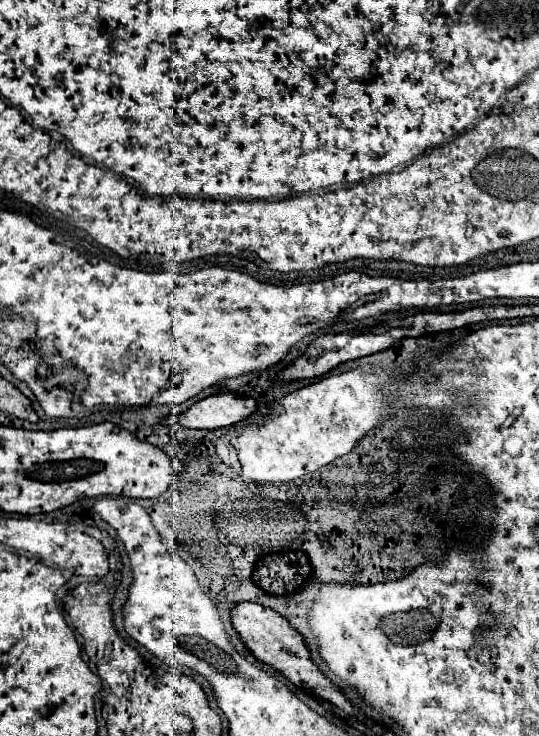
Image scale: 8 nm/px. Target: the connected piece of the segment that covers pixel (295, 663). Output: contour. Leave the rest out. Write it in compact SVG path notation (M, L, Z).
M240 602L232 608L230 612L232 616L232 624L236 628L236 632L240 634L240 640L244 642L244 646L252 652L252 656L258 662L264 662L268 666L272 666L276 672L280 672L284 678L288 678L294 686L302 686L308 692L312 692L314 696L330 702L332 706L336 706L340 712L348 714L348 716L356 716L360 720L364 720L364 716L344 698L344 694L338 690L338 686L334 686L320 670L318 666L312 662L310 652L304 644L304 638L288 624L288 620L284 620L282 616L278 616L276 612L272 612L270 608L264 608L256 602Z

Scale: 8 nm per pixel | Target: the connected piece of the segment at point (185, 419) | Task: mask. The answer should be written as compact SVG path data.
M220 392L212 394L204 400L198 400L186 412L178 416L168 416L164 424L182 426L182 428L222 428L236 424L250 416L256 410L256 400L250 396L242 396L236 392Z

